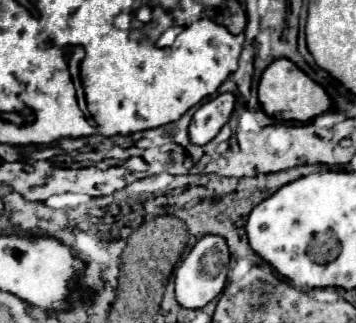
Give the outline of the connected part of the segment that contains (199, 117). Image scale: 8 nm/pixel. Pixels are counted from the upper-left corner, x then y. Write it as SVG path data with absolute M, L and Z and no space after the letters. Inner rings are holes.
M225 92L219 94L217 98L205 102L193 116L191 124L189 124L189 138L193 144L207 144L209 140L213 140L219 130L223 128L223 124L231 118L235 108L235 94Z

